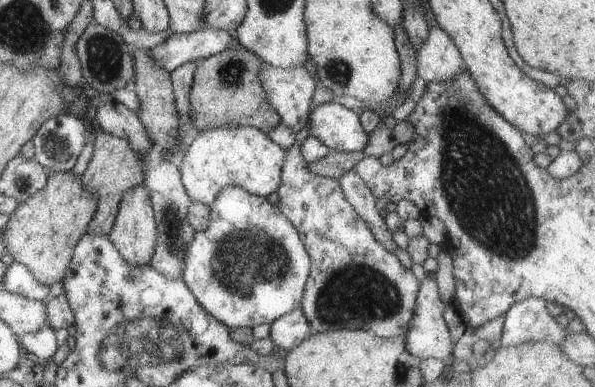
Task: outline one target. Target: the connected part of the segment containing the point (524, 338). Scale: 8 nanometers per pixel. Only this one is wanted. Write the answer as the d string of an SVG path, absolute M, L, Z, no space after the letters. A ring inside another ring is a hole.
M528 297L507 310L499 342L505 347L527 342L560 345L569 333L545 309L544 299Z

